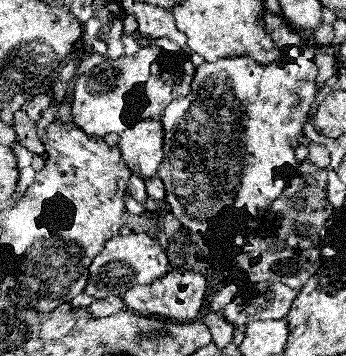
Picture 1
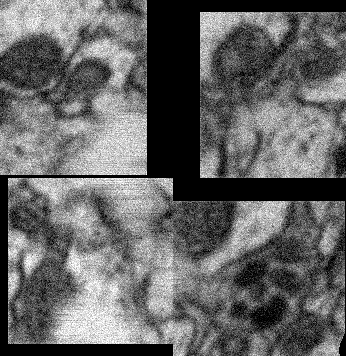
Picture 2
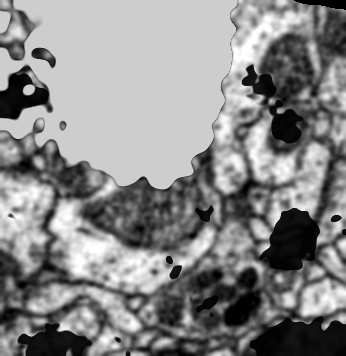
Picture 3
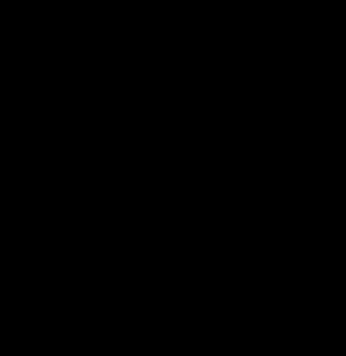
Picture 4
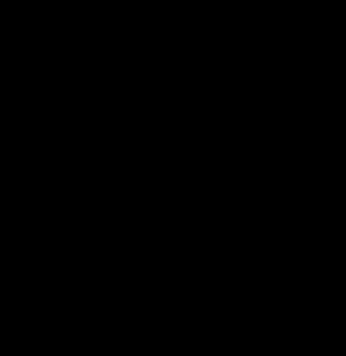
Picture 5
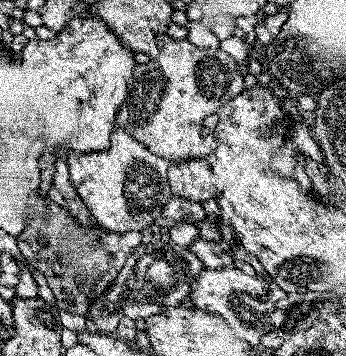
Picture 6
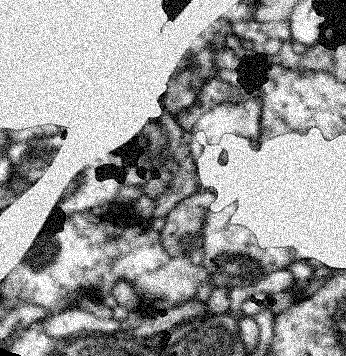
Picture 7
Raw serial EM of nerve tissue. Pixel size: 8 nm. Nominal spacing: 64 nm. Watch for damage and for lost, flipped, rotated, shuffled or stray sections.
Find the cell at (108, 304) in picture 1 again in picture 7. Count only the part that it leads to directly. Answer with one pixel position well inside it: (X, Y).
(1, 171)

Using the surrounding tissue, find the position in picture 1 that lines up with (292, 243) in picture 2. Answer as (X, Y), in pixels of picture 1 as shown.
(302, 194)

